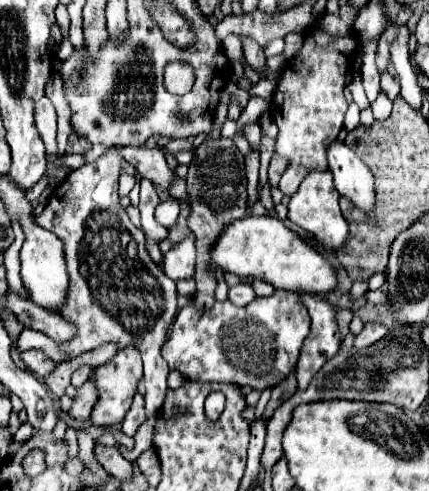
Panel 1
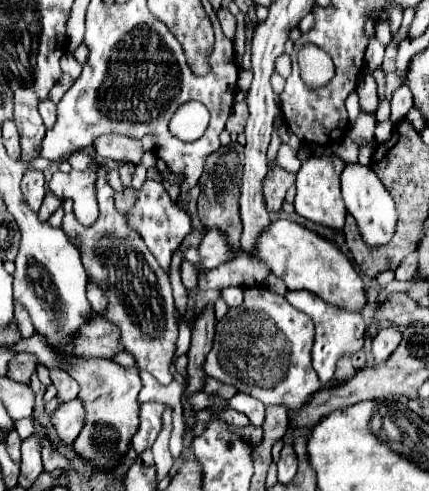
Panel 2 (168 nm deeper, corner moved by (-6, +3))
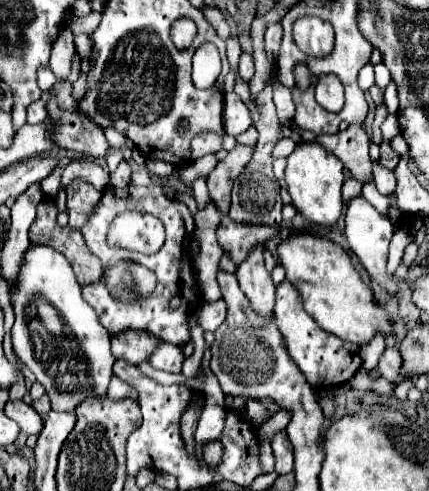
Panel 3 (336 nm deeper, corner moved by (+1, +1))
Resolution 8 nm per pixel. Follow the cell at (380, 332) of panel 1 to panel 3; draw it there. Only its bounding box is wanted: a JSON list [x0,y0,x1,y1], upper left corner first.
[376,347,402,383]

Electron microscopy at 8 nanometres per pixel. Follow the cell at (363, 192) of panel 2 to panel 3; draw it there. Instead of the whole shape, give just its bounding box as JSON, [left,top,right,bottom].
[346,195,396,293]

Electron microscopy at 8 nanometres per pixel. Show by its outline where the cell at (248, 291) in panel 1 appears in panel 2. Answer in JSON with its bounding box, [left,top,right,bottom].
[221,287,243,307]

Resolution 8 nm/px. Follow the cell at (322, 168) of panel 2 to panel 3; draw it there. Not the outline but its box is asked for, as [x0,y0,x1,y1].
[286,143,344,225]

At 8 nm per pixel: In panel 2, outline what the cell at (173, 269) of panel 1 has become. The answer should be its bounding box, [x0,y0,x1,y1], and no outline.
[199,229,237,269]

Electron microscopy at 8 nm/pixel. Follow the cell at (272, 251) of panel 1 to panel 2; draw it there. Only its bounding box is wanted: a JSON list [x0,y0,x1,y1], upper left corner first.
[253,219,367,313]

